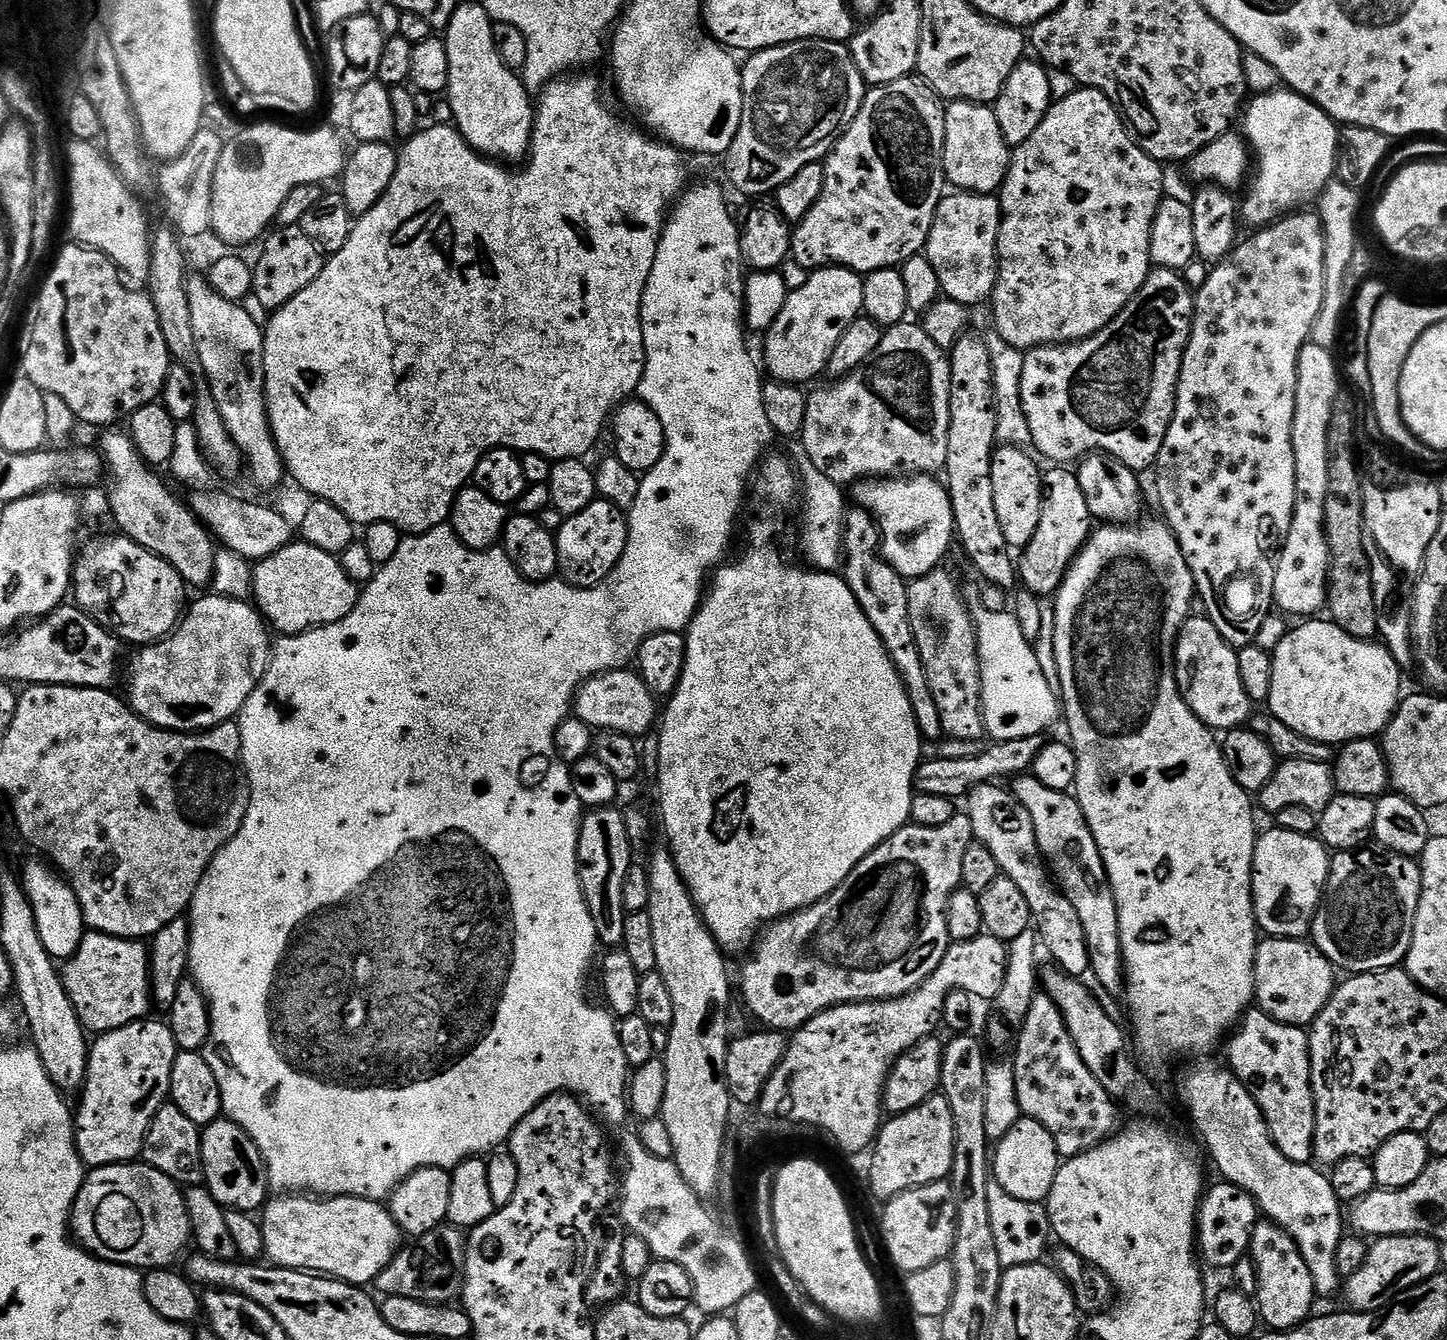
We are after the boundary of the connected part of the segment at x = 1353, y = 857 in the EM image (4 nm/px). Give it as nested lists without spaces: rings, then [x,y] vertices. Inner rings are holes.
[[[1372,846],[1355,848],[1352,852],[1335,853],[1328,866],[1324,896],[1316,908],[1316,917],[1312,919],[1311,943],[1333,966],[1340,970],[1345,968],[1345,973],[1348,974],[1399,968],[1408,957],[1421,894],[1420,866],[1411,856],[1377,850]]]

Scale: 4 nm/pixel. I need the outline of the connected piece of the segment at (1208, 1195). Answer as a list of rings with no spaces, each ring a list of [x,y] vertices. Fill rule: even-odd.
[[[1239,1183],[1216,1184],[1205,1191],[1201,1201],[1200,1209],[1196,1212],[1196,1246],[1198,1256],[1205,1265],[1212,1268],[1224,1268],[1230,1270],[1242,1257],[1249,1255],[1252,1246],[1252,1235],[1258,1223],[1258,1209],[1256,1200]]]

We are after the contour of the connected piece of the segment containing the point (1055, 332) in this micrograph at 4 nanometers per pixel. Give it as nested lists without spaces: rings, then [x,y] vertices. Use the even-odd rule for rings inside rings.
[[[1083,86],[1077,87],[1076,92],[1070,94],[1069,97],[1062,98],[1055,101],[1052,107],[1049,108],[1046,118],[1042,122],[1042,126],[1038,126],[1038,130],[1034,130],[1034,134],[1030,134],[1030,138],[1026,138],[1026,142],[1015,145],[1014,151],[1010,156],[1010,163],[1008,165],[1008,177],[1004,180],[1004,186],[998,193],[1000,201],[1000,233],[998,234],[998,246],[996,247],[996,254],[998,257],[998,275],[996,277],[996,289],[992,291],[990,297],[990,305],[992,304],[992,316],[996,319],[996,332],[1009,344],[1012,348],[1024,348],[1023,350],[1031,350],[1034,348],[1043,348],[1045,346],[1059,346],[1062,344],[1075,344],[1078,340],[1085,340],[1087,336],[1093,336],[1096,332],[1102,331],[1116,316],[1119,316],[1120,311],[1125,308],[1131,300],[1136,297],[1138,290],[1142,290],[1142,286],[1148,281],[1149,276],[1154,271],[1152,262],[1152,254],[1150,252],[1150,238],[1152,237],[1152,223],[1158,214],[1158,206],[1160,201],[1165,199],[1166,192],[1164,192],[1164,172],[1161,161],[1150,158],[1142,151],[1132,139],[1131,132],[1124,126],[1123,120],[1120,119],[1120,114],[1111,100],[1106,98],[1106,94],[1102,94],[1093,88],[1086,88]]]

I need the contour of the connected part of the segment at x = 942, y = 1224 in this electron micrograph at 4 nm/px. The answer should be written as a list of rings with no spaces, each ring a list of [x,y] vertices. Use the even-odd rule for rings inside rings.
[[[939,1180],[933,1184],[927,1184],[926,1186],[918,1186],[917,1188],[906,1190],[883,1205],[884,1213],[882,1213],[880,1216],[880,1232],[882,1235],[884,1235],[884,1248],[886,1251],[888,1251],[888,1256],[890,1259],[892,1259],[893,1266],[896,1268],[901,1268],[901,1273],[907,1274],[910,1272],[917,1272],[918,1270],[926,1270],[926,1266],[934,1266],[934,1262],[938,1262],[939,1260],[947,1260],[949,1257],[951,1257],[952,1247],[955,1245],[956,1234],[955,1190],[956,1188],[953,1187],[948,1180]]]

